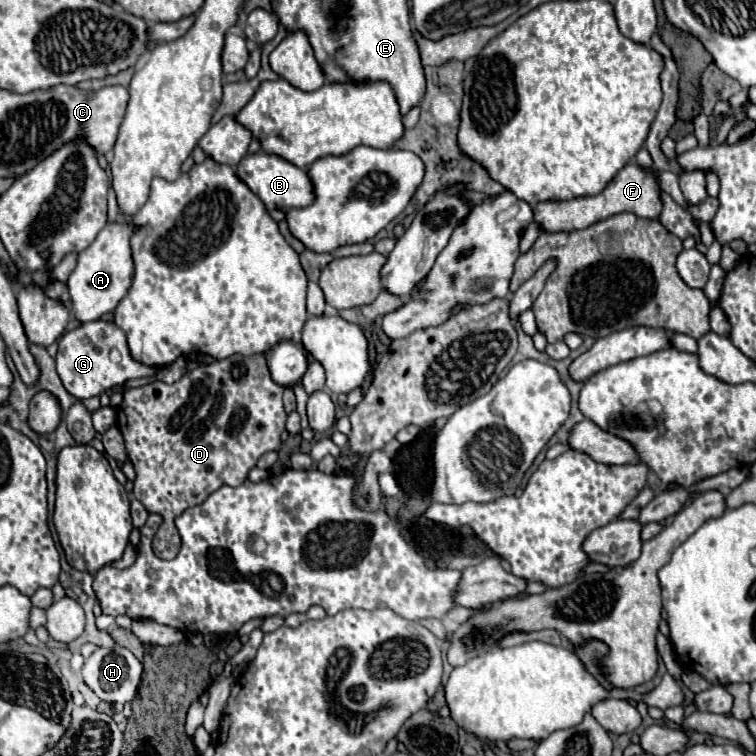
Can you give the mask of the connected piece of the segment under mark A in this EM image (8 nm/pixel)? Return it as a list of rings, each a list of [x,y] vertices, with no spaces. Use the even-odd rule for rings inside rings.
[[[107,224],[95,242],[79,254],[79,262],[69,276],[67,288],[71,296],[71,312],[79,322],[93,322],[101,316],[113,312],[131,286],[133,276],[133,258],[129,248],[129,238],[133,228],[125,224]]]

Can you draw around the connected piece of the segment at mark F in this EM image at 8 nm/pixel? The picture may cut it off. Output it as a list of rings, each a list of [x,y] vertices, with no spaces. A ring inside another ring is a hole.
[[[635,162],[623,166],[617,176],[605,186],[603,192],[595,196],[581,196],[565,202],[539,202],[533,206],[533,222],[541,226],[543,232],[573,232],[589,228],[595,222],[601,222],[619,212],[631,212],[639,218],[659,218],[661,200],[659,200],[659,184],[653,174],[639,168]]]

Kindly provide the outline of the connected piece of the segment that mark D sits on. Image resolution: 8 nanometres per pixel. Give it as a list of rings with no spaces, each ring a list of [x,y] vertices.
[[[261,354],[257,356],[231,356],[231,358],[225,358],[225,360],[217,360],[217,362],[211,362],[207,366],[197,366],[195,370],[187,372],[181,380],[173,382],[173,384],[165,384],[165,382],[149,382],[149,384],[143,384],[139,388],[131,388],[123,394],[123,402],[119,404],[119,412],[117,412],[117,420],[119,420],[119,430],[125,438],[125,446],[127,446],[127,454],[129,454],[129,460],[133,462],[133,468],[135,468],[135,488],[133,488],[133,496],[147,508],[147,512],[155,512],[155,514],[161,514],[163,516],[163,524],[161,524],[153,538],[153,550],[159,558],[175,558],[177,552],[181,548],[181,538],[178,530],[173,524],[177,516],[183,514],[183,510],[191,508],[191,506],[197,506],[201,502],[207,500],[209,494],[213,494],[215,490],[219,490],[221,486],[239,486],[247,480],[247,474],[251,468],[255,468],[259,456],[263,456],[265,452],[269,450],[279,450],[281,446],[281,432],[285,430],[285,410],[283,410],[283,386],[279,386],[277,382],[271,380],[271,374],[269,374],[269,368],[267,368],[267,362]]]

